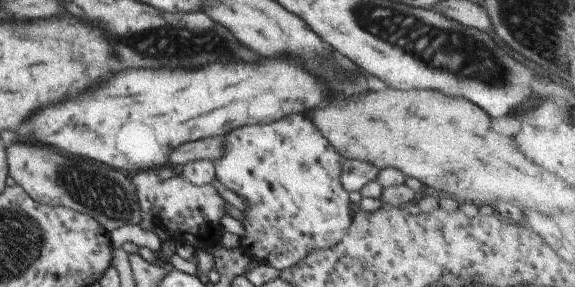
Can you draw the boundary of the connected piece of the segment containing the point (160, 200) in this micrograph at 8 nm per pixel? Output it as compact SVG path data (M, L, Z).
M158 170L136 172L131 178L142 214L153 218L156 224L176 245L189 244L194 249L209 250L220 244L223 232L220 218L225 214L225 200L217 194L211 183L194 185L181 177L161 179Z

